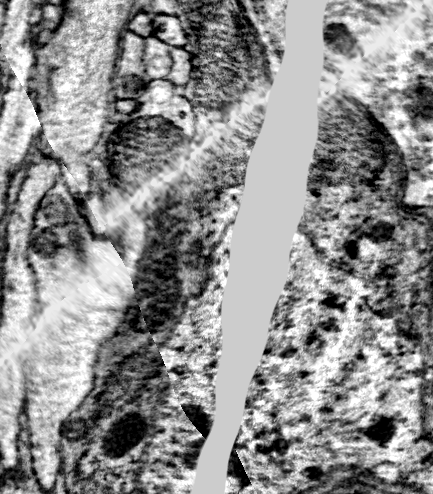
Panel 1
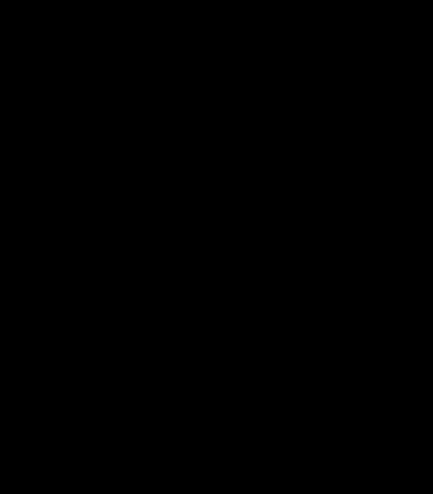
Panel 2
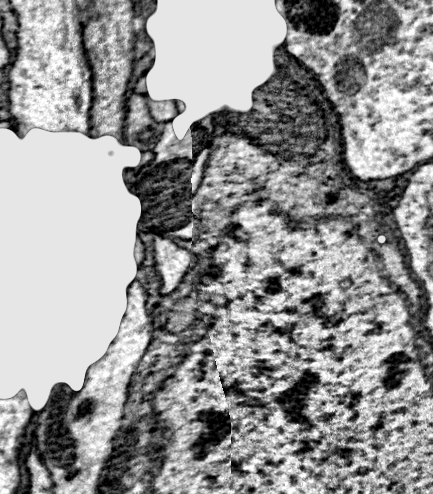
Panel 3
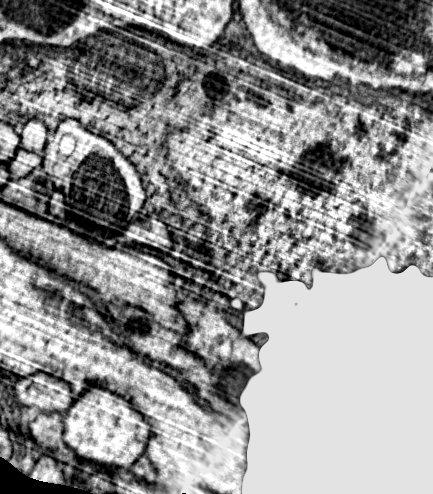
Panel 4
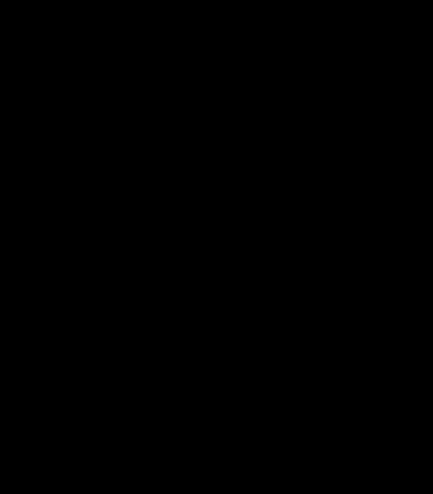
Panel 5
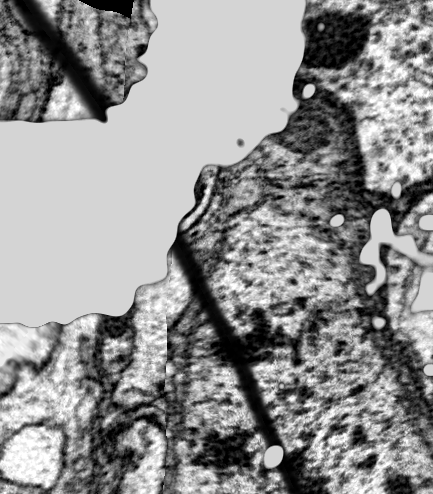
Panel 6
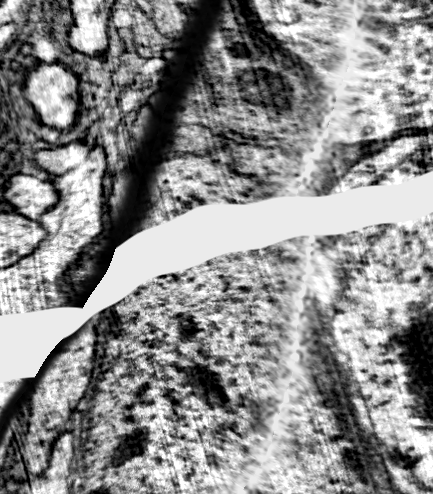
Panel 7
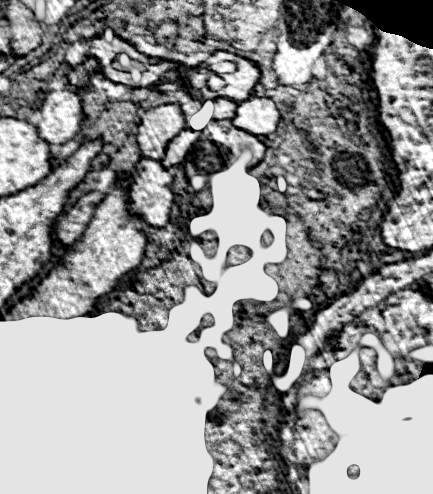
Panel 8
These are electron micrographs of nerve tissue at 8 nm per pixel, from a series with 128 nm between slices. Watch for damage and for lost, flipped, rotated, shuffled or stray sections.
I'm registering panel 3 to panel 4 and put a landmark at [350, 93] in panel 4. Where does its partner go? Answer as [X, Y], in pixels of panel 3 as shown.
[411, 308]

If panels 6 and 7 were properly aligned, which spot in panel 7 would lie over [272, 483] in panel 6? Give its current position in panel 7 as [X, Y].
[166, 479]

